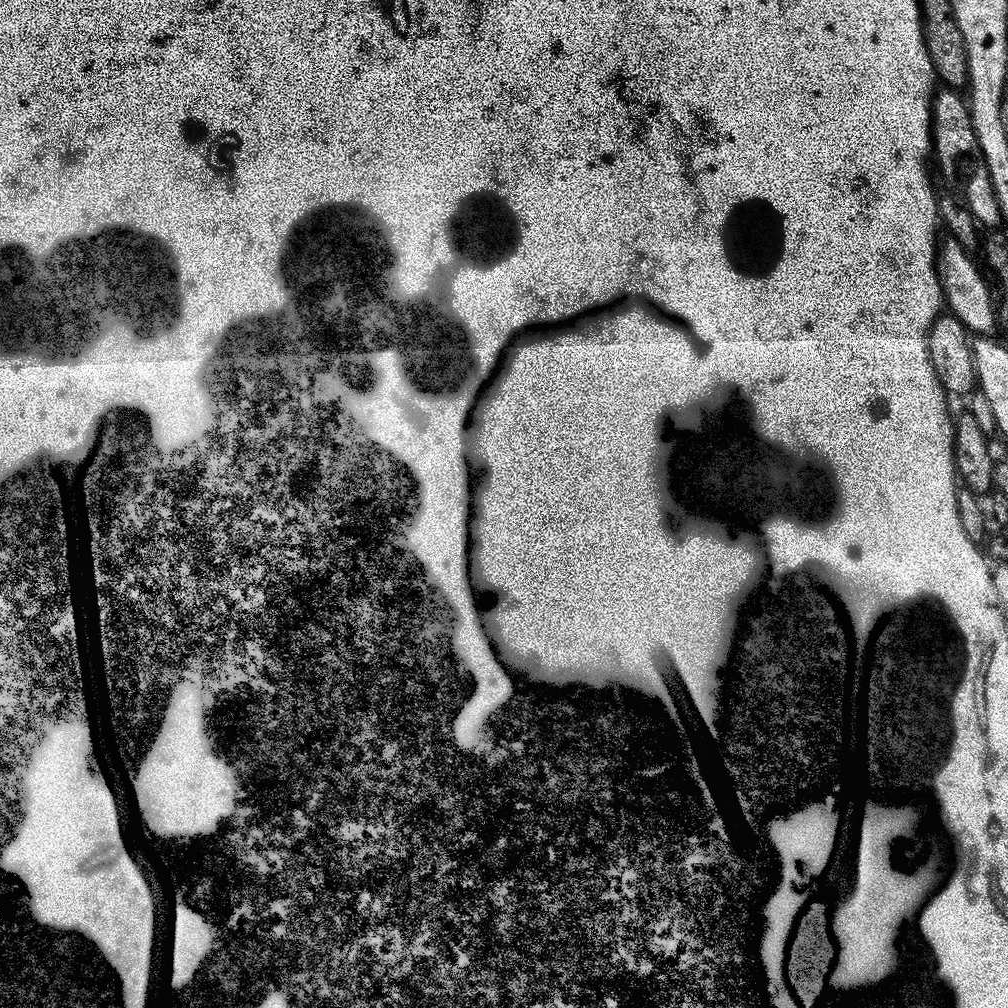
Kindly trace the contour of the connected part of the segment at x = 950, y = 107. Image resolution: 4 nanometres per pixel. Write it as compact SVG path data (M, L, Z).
M940 90L935 93L932 100L932 146L935 163L936 160L940 163L940 172L946 179L960 184L964 176L968 176L968 181L964 184L964 192L962 191L962 199L968 205L970 214L977 225L999 225L1001 223L1000 207L998 200L994 198L994 190L990 186L990 174L985 170L983 163L976 162L972 168L972 156L973 160L979 157L980 147L963 95L952 90Z

